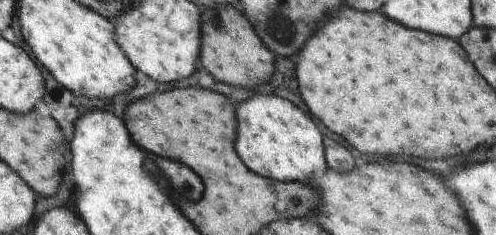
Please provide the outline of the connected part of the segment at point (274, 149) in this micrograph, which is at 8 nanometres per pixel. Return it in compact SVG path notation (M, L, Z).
M256 93L246 102L237 104L235 113L237 138L234 148L253 173L273 181L306 182L323 175L329 168L318 126L290 100Z

